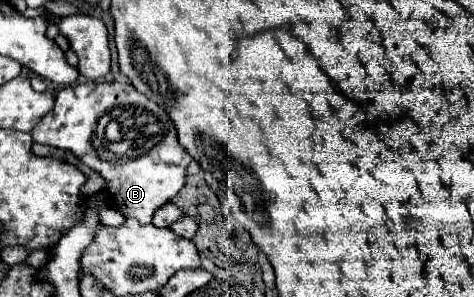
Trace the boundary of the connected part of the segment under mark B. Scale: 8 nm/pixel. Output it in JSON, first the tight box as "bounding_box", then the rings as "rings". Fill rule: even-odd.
{"bounding_box":[33,81,191,223],"rings":[[[83,81],[63,87],[55,97],[53,109],[33,127],[33,141],[67,149],[79,157],[83,165],[91,167],[105,179],[111,205],[125,217],[135,217],[141,223],[149,223],[153,213],[179,193],[179,189],[185,185],[187,165],[191,161],[191,155],[187,155],[187,151],[177,141],[177,131],[169,115],[157,103],[151,103],[143,93],[135,91],[129,83],[119,81]],[[115,107],[123,107],[123,113],[117,121],[121,123],[123,137],[137,143],[139,157],[109,163],[97,157],[91,139],[97,121]],[[145,139],[157,139],[157,143],[149,149],[143,149]]]}

